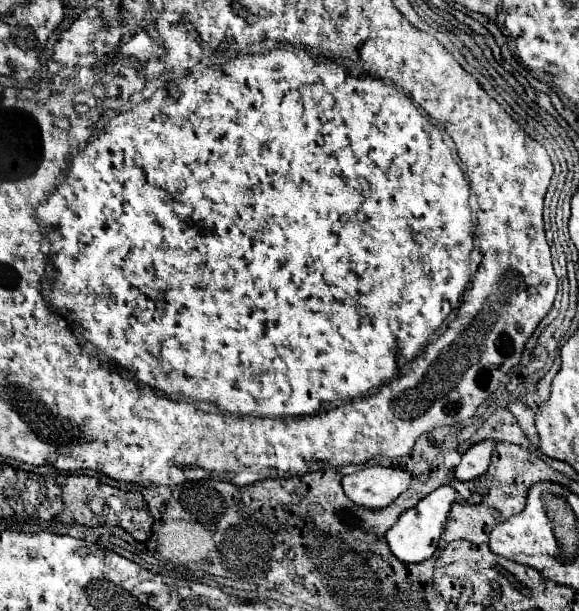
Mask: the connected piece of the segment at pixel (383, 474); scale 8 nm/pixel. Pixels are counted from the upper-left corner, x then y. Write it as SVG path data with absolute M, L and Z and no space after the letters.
M372 466L342 478L344 494L358 506L382 510L408 490L412 476L398 468Z

